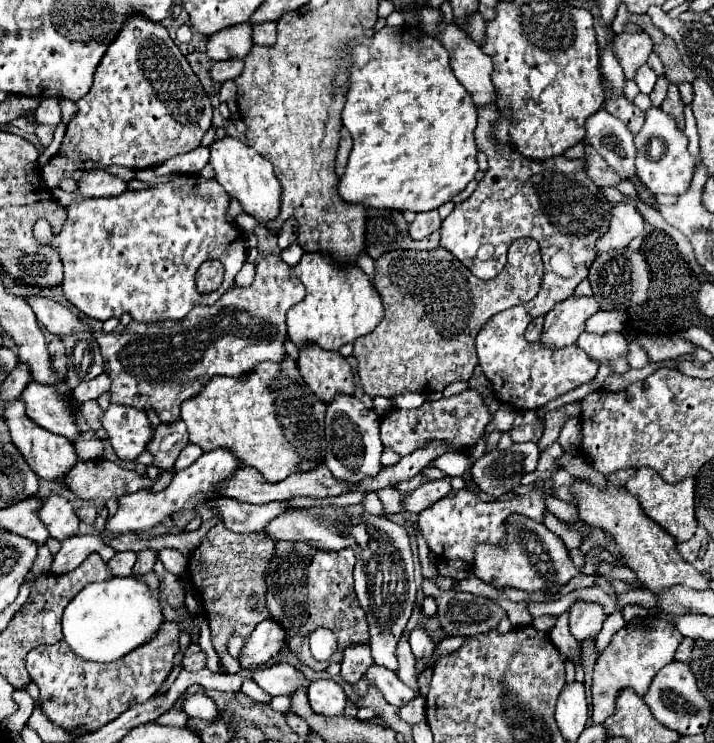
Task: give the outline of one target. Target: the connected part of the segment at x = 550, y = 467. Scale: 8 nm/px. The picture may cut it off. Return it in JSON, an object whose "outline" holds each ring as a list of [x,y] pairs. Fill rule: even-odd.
{"outline":[[[553,441],[543,453],[541,453],[541,459],[538,461],[537,468],[534,472],[527,475],[523,475],[521,479],[522,485],[530,485],[535,482],[536,479],[545,479],[545,477],[551,477],[559,467],[555,465],[555,459],[561,457],[563,449],[559,445],[559,441]]]}

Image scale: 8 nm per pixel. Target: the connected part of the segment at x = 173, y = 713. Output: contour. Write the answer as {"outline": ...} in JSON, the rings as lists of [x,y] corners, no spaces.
{"outline":[[[171,709],[171,711],[167,711],[165,715],[161,715],[159,719],[157,719],[157,723],[159,725],[169,725],[169,727],[183,727],[185,723],[187,723],[187,713],[185,711],[181,711],[181,709]]]}

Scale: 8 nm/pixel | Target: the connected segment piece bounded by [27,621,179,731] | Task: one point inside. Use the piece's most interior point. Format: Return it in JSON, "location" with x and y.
{"location":[74,692]}

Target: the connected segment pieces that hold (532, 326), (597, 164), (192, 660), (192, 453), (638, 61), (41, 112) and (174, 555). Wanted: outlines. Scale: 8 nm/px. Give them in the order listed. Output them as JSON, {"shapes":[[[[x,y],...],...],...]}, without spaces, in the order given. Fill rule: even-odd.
{"shapes":[[[[537,317],[537,319],[533,319],[533,321],[529,323],[527,333],[525,333],[525,339],[527,339],[527,341],[539,341],[541,331],[543,331],[543,317]]],[[[587,145],[587,175],[599,187],[615,187],[623,181],[619,179],[619,175],[615,175],[615,171],[611,171],[611,167],[607,167],[603,157],[599,157],[599,153],[589,145]]],[[[191,643],[185,657],[183,657],[183,667],[189,669],[189,671],[199,671],[205,667],[205,653],[199,645]]],[[[187,445],[183,451],[181,451],[181,455],[177,457],[177,463],[175,463],[175,471],[181,471],[181,469],[187,469],[191,463],[195,463],[195,459],[199,459],[199,455],[201,455],[203,451],[199,449],[199,447],[195,447],[195,445]]],[[[621,33],[615,37],[615,53],[619,55],[619,61],[621,61],[621,67],[623,67],[623,72],[626,79],[633,79],[635,73],[641,65],[647,63],[649,55],[651,55],[651,39],[645,35],[645,33]]],[[[41,99],[35,119],[37,123],[47,123],[47,125],[57,125],[61,121],[61,103],[63,99]]],[[[165,547],[159,551],[159,559],[163,561],[165,569],[175,573],[175,575],[181,575],[185,569],[187,569],[187,559],[177,551],[177,549],[171,549],[171,547]]]]}

